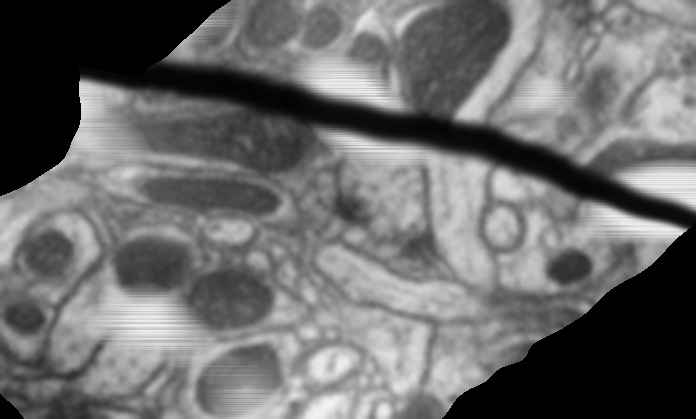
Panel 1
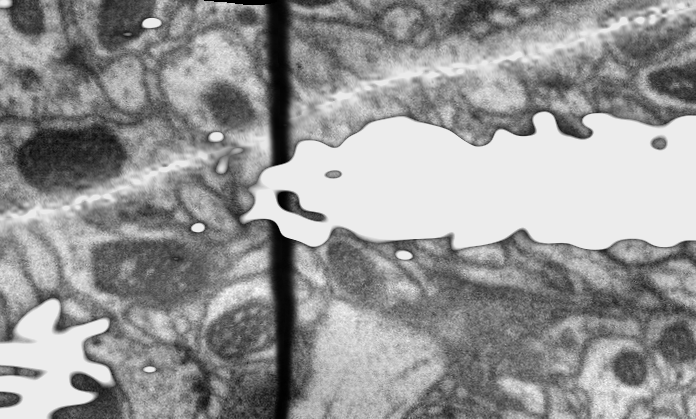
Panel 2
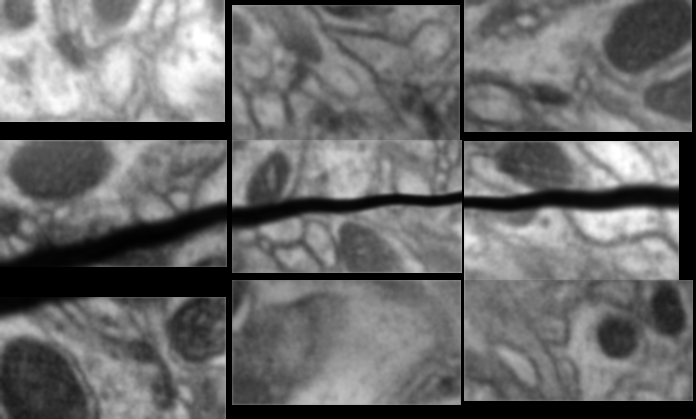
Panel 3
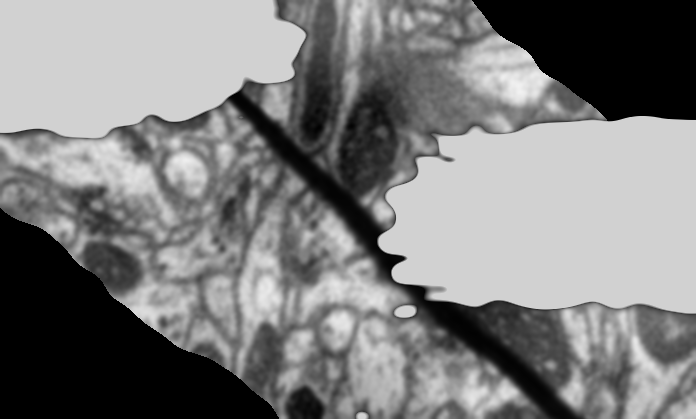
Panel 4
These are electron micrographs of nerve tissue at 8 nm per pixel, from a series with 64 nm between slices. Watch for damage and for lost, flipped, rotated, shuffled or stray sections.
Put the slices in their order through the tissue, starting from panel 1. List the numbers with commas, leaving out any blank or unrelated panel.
1, 4, 3, 2

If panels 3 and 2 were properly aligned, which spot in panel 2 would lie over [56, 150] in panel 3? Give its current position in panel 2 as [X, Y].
[64, 143]

